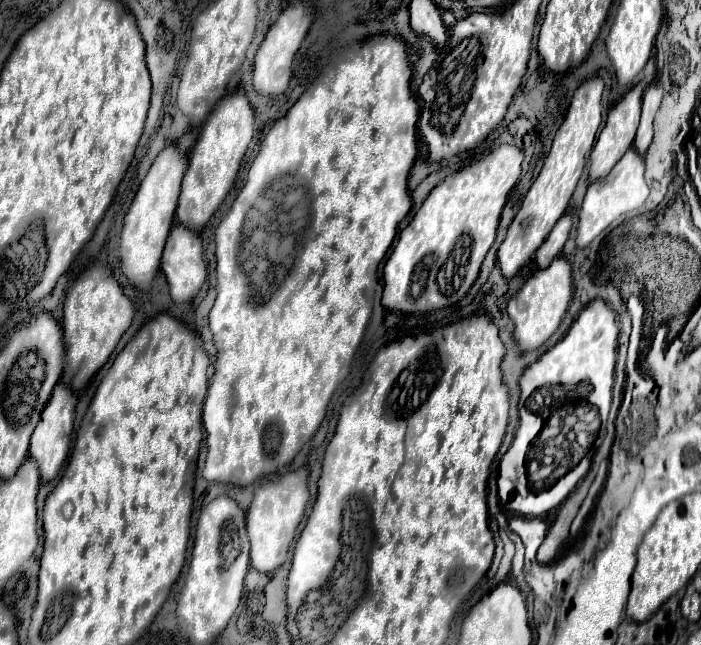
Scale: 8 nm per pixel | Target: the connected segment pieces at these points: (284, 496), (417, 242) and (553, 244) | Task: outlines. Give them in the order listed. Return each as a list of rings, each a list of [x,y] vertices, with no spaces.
[[[298,468],[284,474],[280,480],[262,482],[256,488],[254,500],[246,512],[246,530],[250,540],[250,564],[262,574],[274,572],[280,568],[288,556],[294,532],[302,522],[306,504],[308,504],[308,470]]]
[[[502,144],[482,160],[446,176],[424,200],[422,208],[416,212],[412,222],[400,232],[398,246],[394,248],[392,256],[388,258],[384,266],[384,294],[382,304],[388,310],[400,310],[400,312],[430,312],[444,306],[450,306],[466,296],[474,280],[478,278],[480,264],[490,250],[496,228],[500,222],[502,208],[508,200],[510,190],[518,182],[520,176],[520,164],[522,164],[522,150],[518,146]]]
[[[564,214],[558,220],[558,224],[554,226],[554,230],[550,232],[550,236],[544,240],[544,244],[536,250],[536,264],[540,268],[548,268],[550,262],[562,254],[562,248],[564,248],[566,240],[568,240],[570,228],[572,228],[572,216]]]

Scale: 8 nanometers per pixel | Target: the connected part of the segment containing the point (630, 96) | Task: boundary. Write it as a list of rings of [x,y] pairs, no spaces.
[[[642,80],[638,82],[628,94],[622,96],[622,100],[610,108],[608,112],[608,118],[606,118],[606,124],[602,128],[602,132],[598,134],[596,142],[594,142],[594,148],[590,152],[590,180],[596,180],[596,178],[602,178],[604,174],[608,174],[608,170],[612,170],[612,166],[624,156],[624,152],[632,146],[632,140],[636,136],[636,128],[638,128],[638,122],[640,122],[640,108],[642,108],[642,94],[646,90],[648,82]]]

